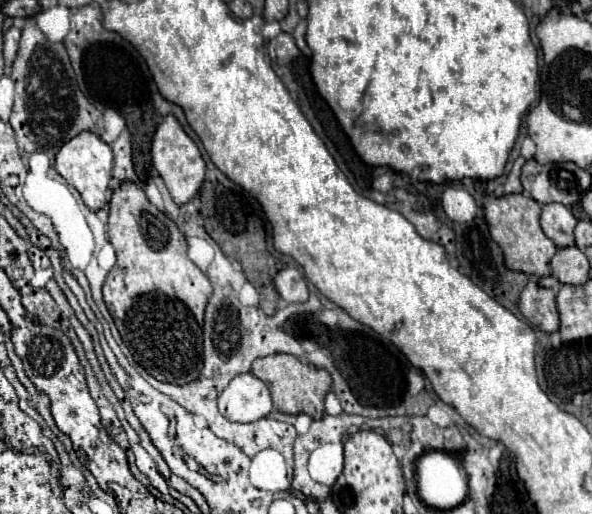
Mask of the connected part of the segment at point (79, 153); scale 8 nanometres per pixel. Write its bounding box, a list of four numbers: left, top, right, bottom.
[55,130,113,212]

